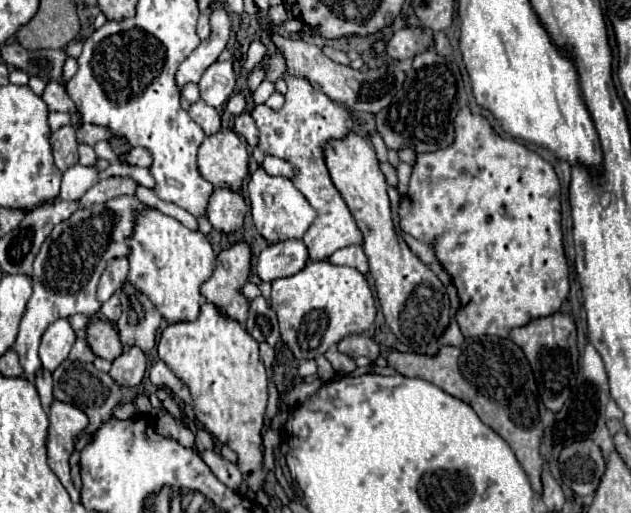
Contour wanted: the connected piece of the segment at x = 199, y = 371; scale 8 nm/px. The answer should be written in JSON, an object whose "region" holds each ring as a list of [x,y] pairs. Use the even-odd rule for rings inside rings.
{"region":[[[201,303],[195,321],[169,323],[161,331],[157,343],[159,357],[169,369],[189,387],[193,395],[193,411],[199,423],[221,443],[229,445],[239,455],[239,469],[249,489],[257,491],[265,481],[261,427],[267,407],[267,373],[259,359],[257,341],[237,323],[227,317],[221,307]]]}

